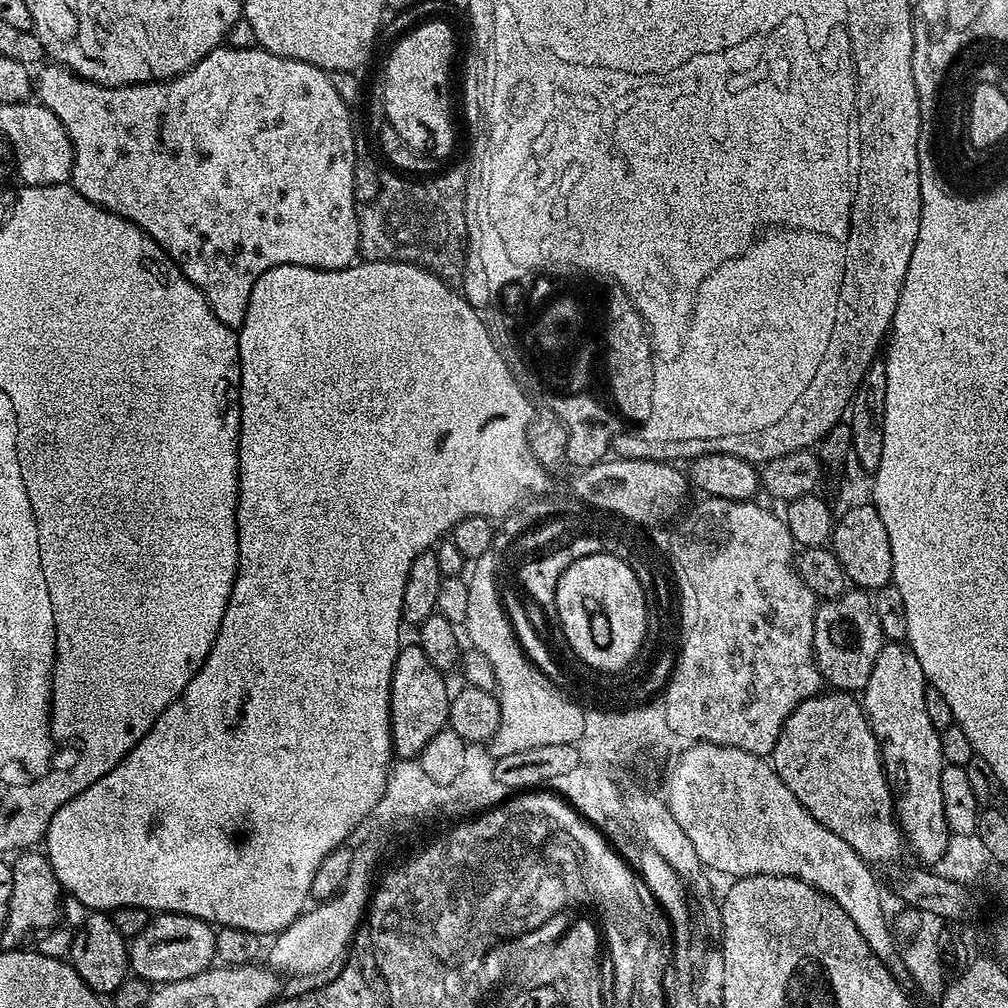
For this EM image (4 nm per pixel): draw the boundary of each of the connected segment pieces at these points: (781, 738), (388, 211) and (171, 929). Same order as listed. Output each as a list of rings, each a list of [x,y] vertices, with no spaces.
[[[828,690],[823,694],[811,696],[802,702],[786,718],[778,734],[770,763],[778,778],[802,802],[807,812],[826,830],[838,834],[850,850],[854,850],[870,866],[892,864],[903,852],[906,852],[906,841],[900,831],[892,786],[884,772],[884,759],[880,756],[880,744],[868,725],[861,701],[855,695],[839,690]]]
[[[444,172],[441,176],[432,174],[427,178],[392,175],[396,176],[385,175],[381,179],[377,196],[359,209],[359,255],[365,261],[393,260],[416,264],[439,280],[456,282],[452,280],[458,279],[464,267],[470,264],[464,210],[467,185],[463,174]]]
[[[177,912],[153,915],[146,930],[131,940],[128,950],[131,971],[153,986],[173,984],[182,978],[194,978],[194,974],[202,974],[213,967],[215,960],[216,933],[213,925]]]

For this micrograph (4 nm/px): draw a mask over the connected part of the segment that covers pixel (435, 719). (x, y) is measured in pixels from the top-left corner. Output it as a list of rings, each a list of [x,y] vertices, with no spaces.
[[[405,643],[394,662],[390,682],[390,722],[392,723],[392,750],[400,760],[414,758],[448,723],[450,691],[444,681],[445,673],[420,649],[419,643]]]

